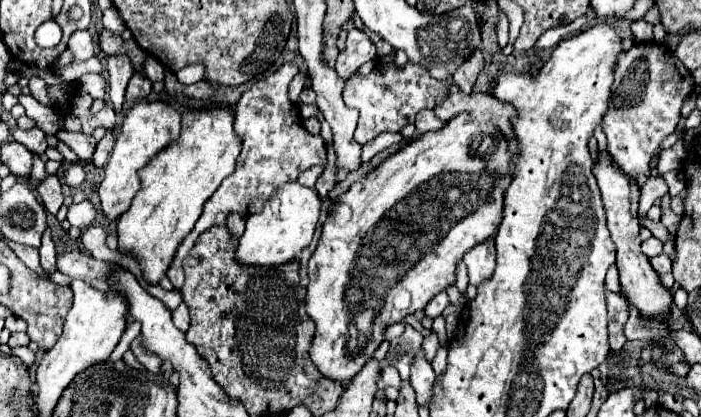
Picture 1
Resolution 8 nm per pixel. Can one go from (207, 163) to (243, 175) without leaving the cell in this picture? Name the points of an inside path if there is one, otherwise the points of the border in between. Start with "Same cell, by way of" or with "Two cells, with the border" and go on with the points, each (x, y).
Two cells, with the border (199, 218), (209, 197), (217, 191), (223, 179), (232, 175), (233, 171), (235, 171), (237, 157), (242, 149), (242, 137), (235, 131), (234, 115)

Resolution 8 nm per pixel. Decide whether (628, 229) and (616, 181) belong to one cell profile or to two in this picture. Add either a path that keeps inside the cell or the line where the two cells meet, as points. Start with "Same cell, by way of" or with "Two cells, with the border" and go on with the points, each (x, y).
Same cell, by way of (627, 229)

